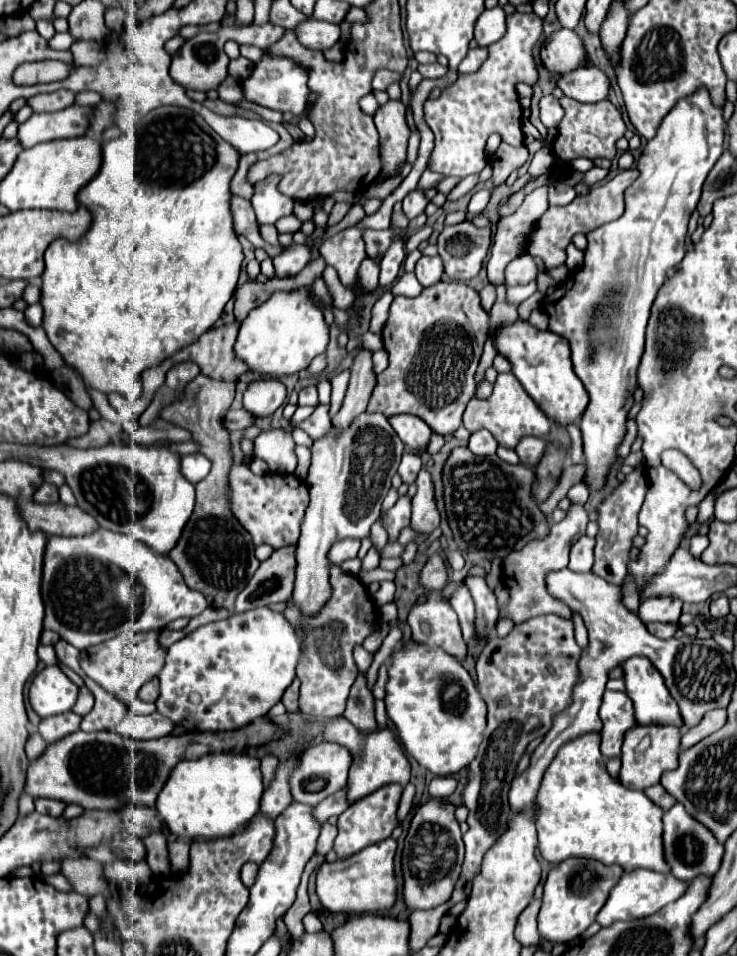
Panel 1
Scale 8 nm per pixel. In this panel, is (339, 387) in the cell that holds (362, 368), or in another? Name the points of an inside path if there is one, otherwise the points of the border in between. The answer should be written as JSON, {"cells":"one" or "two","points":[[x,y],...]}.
{"cells":"two","points":[[332,420],[335,418],[335,415],[337,415],[337,413],[339,413],[339,411],[341,410],[342,402],[344,401],[349,386],[350,369]]}

